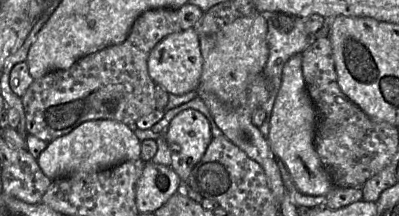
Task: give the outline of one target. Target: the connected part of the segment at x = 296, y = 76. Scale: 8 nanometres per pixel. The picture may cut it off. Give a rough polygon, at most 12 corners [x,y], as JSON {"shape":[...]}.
{"shape":[[302,57],[283,68],[269,145],[298,191],[336,186],[314,145]]}

